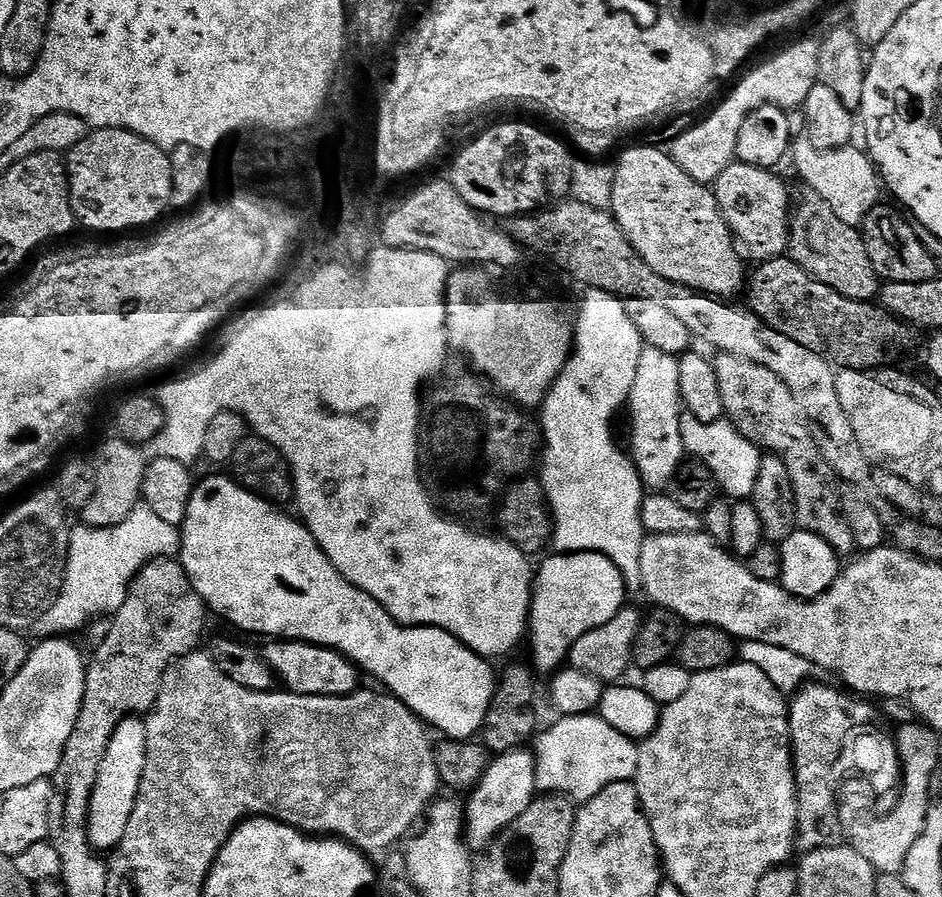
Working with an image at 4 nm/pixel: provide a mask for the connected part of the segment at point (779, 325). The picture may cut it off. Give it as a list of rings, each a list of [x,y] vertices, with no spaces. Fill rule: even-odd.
[[[787,255],[763,261],[756,273],[751,273],[746,284],[747,307],[762,318],[766,326],[794,338],[798,346],[814,350],[837,370],[869,371],[879,368],[891,352],[900,352],[912,344],[913,329],[898,317],[890,315],[872,302],[851,300],[838,290],[830,290],[818,282],[802,266],[798,266]]]

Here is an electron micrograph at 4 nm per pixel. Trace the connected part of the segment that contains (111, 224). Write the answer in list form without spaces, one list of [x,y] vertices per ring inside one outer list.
[[[98,128],[89,131],[88,136],[82,138],[82,142],[78,142],[78,146],[74,146],[66,153],[66,163],[68,165],[68,189],[72,195],[72,209],[77,221],[81,225],[85,224],[86,227],[93,228],[96,232],[124,232],[127,228],[140,228],[143,224],[154,223],[164,211],[169,211],[172,202],[172,157],[165,149],[154,146],[154,142],[150,142],[130,130]]]

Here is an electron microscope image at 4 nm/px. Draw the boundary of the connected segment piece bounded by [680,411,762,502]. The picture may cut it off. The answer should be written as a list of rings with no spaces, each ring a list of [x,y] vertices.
[[[681,411],[680,429],[685,453],[708,467],[710,474],[716,479],[719,491],[733,501],[747,501],[754,490],[754,482],[758,482],[761,449],[750,443],[727,419],[718,422],[698,422],[694,414]]]

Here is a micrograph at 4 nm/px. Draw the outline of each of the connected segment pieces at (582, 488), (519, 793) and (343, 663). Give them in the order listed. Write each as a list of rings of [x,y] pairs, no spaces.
[[[588,288],[580,304],[580,317],[574,320],[574,347],[559,378],[538,409],[538,427],[542,433],[542,463],[538,479],[544,487],[548,506],[552,509],[551,547],[557,553],[601,552],[618,566],[625,585],[634,590],[642,582],[642,546],[646,531],[641,518],[646,485],[640,478],[627,451],[620,452],[612,437],[612,415],[616,408],[624,408],[632,393],[634,378],[638,374],[638,358],[642,358],[645,342],[630,322],[621,297],[606,290]]]
[[[528,750],[497,755],[467,797],[468,804],[466,800],[466,843],[469,849],[487,849],[496,835],[510,826],[510,822],[514,822],[514,818],[518,818],[518,814],[522,814],[522,810],[526,810],[526,806],[530,806],[537,796],[535,755]]]
[[[279,638],[265,644],[268,645],[262,648],[263,658],[277,681],[289,692],[299,696],[351,696],[361,687],[360,669],[334,648]]]

